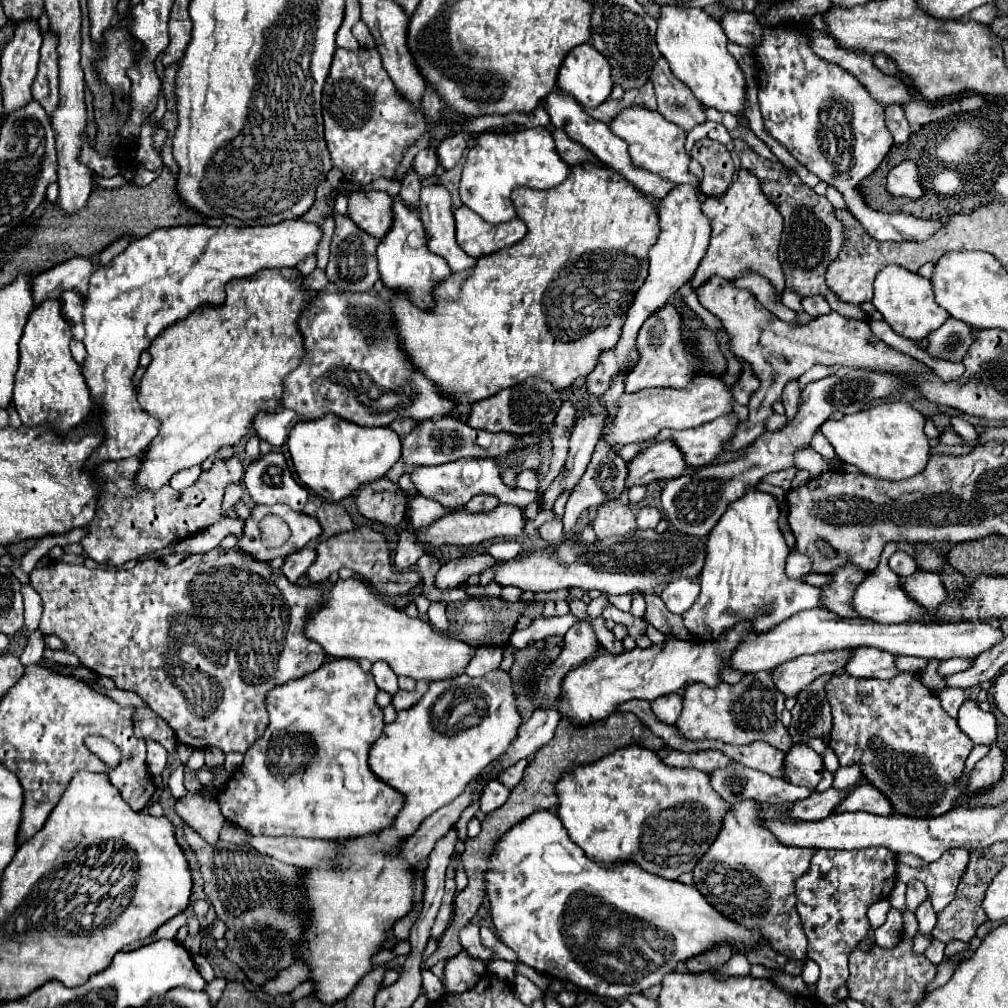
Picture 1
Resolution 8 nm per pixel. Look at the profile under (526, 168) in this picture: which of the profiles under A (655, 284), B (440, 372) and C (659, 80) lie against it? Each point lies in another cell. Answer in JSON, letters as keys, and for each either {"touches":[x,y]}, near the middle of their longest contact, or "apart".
{"A":"apart","B":{"touches":[535,188]},"C":"apart"}

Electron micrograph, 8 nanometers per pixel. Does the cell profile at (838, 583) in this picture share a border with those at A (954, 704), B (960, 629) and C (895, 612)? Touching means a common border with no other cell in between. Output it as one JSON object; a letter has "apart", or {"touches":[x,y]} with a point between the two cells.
{"A":"apart","B":{"touches":[838,614]},"C":{"touches":[853,596]}}

